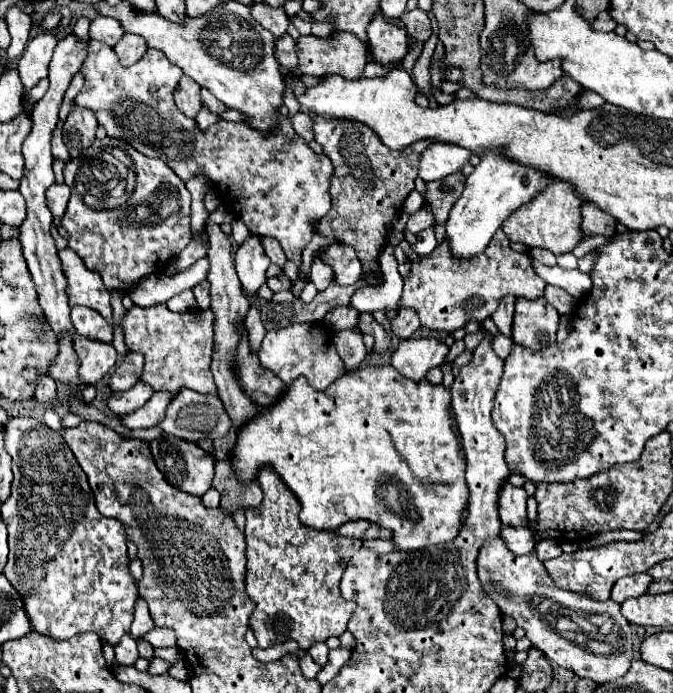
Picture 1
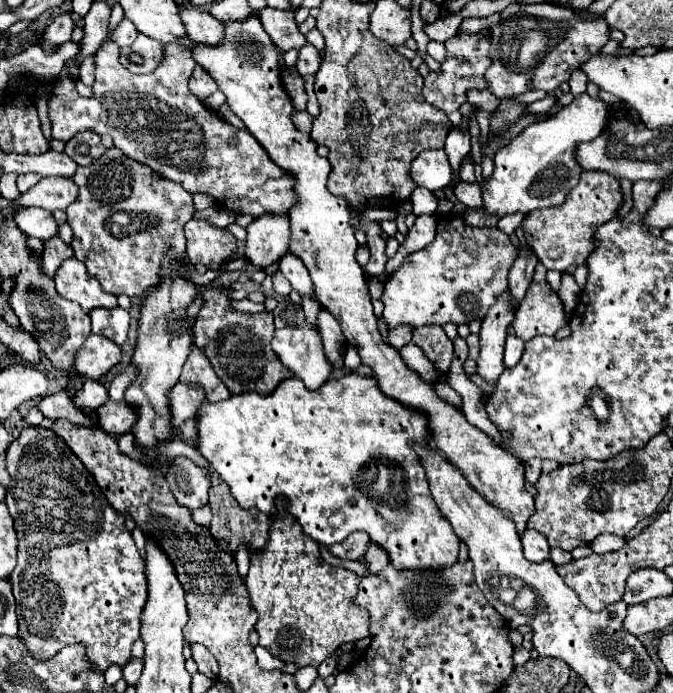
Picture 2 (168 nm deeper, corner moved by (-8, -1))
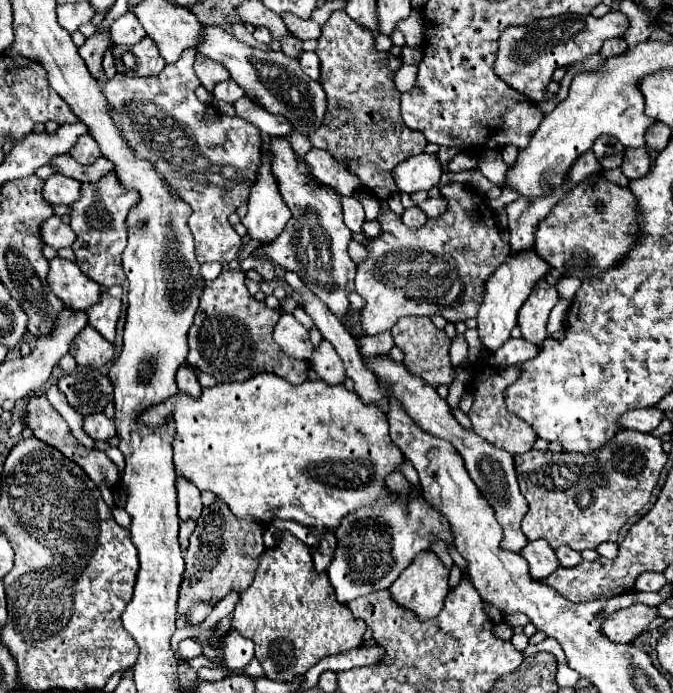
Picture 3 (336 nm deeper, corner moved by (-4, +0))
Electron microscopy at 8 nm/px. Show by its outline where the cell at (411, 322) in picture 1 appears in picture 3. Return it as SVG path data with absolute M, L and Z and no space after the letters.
M384 331L380 335L372 335L372 337L368 335L368 337L360 339L360 351L368 357L386 355L392 347L394 347L394 339L392 339L390 331Z

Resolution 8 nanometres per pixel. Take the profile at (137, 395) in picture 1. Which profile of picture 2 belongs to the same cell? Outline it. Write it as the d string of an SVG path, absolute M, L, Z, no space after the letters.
M108 400L104 406L98 408L98 428L104 430L106 434L126 434L132 424L136 422L136 412L122 400L122 402L112 402Z

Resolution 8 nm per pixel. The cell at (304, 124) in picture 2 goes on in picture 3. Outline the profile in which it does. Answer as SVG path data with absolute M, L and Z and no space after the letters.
M242 97L234 103L238 117L254 123L264 137L272 137L272 135L282 135L288 137L292 133L292 123L282 117L282 115L272 115L266 109L260 109L260 105L252 105L248 101L248 97Z

